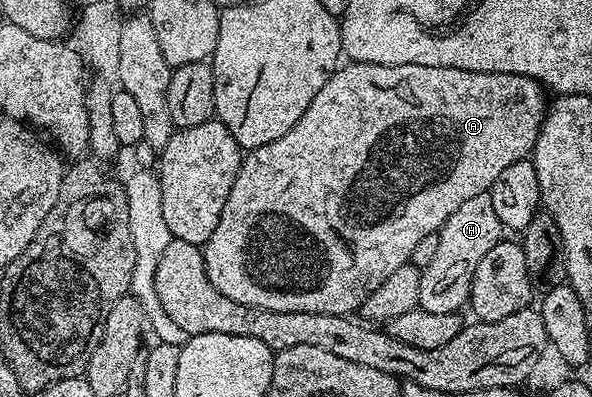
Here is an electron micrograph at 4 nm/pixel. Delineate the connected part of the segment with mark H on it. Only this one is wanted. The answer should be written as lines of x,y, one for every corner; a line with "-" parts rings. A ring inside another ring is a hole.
489,193
472,196
472,200
464,200
464,204
460,204
460,208
456,208
456,212
448,216
448,220
437,235
436,252
432,255
432,260
426,266
421,267
418,305
428,312
458,312
463,309
461,306
465,307
470,301
472,276
476,276
476,267
480,265
480,260
484,260
488,248
496,248
496,244
504,238
504,227
496,216
496,208
492,205

